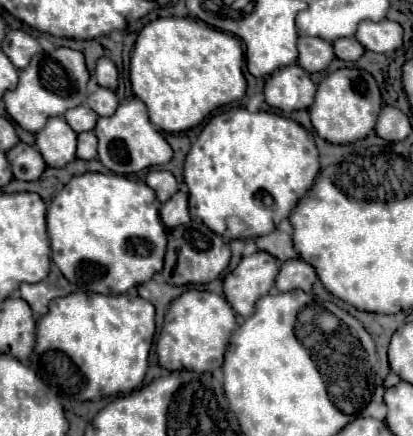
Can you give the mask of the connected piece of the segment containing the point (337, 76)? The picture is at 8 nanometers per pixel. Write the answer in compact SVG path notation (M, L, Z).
M343 67L329 73L317 87L315 103L309 107L309 117L315 131L329 143L353 143L375 129L381 111L381 93L371 73L357 67Z

